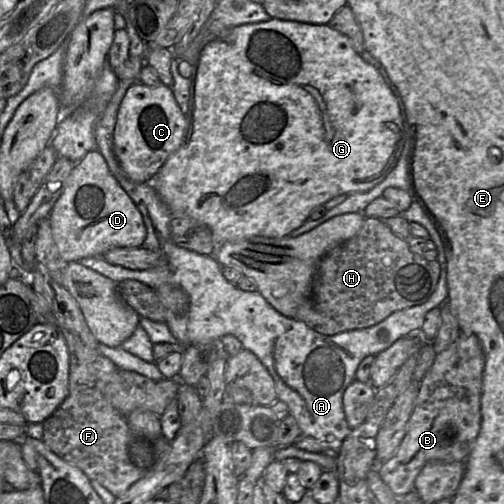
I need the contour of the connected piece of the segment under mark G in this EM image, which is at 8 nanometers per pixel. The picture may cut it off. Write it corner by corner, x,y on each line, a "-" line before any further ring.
271,18
270,20
265,22
243,24
233,28
229,28
228,31
221,32
221,34
218,35
217,38
212,39
202,48
196,67
192,67
189,92
190,96
188,111
186,113
186,136
180,147
169,157
163,167
151,178
148,183
154,188
161,200
167,205
173,215
173,218
189,217
207,225
212,231
216,247
227,242
237,242
256,236
267,238
287,237
292,231
302,226
303,223
308,220
309,215
317,206
324,205
330,199
341,194
349,195
357,192
367,192
374,188
377,184
383,181
388,173
392,170
403,149
404,126
401,117
398,97
394,89
388,82
380,67
374,67
365,62
362,57
357,52
355,52
349,38
331,28
328,24
307,24
302,22

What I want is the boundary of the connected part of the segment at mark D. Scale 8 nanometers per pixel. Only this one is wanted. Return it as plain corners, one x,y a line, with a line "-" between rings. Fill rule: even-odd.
98,150
89,152
83,160
75,163
65,189
53,206
48,219
60,259
65,263
78,262
89,257
102,257
113,248
141,248
147,235
140,211
112,175

